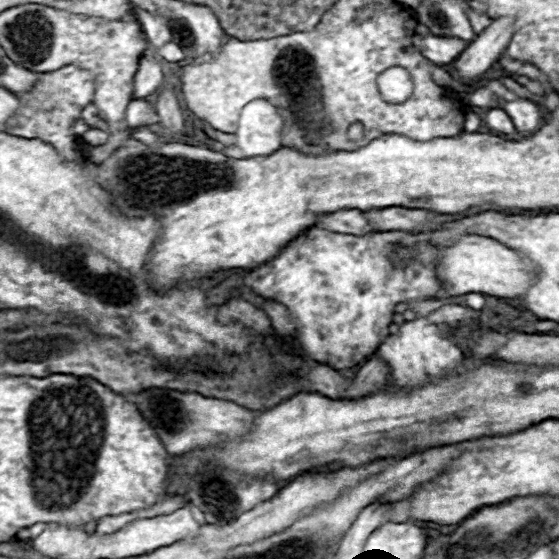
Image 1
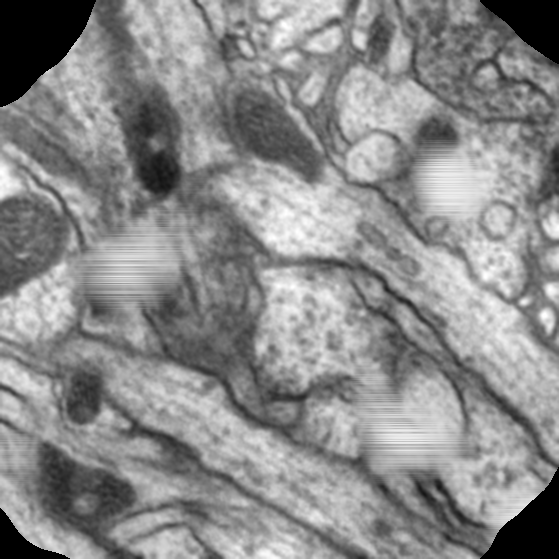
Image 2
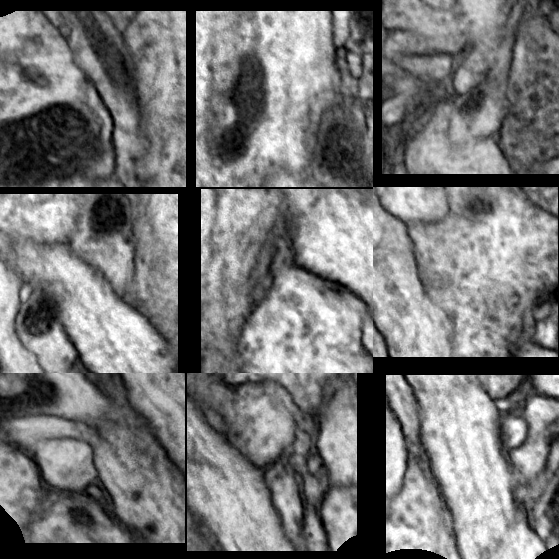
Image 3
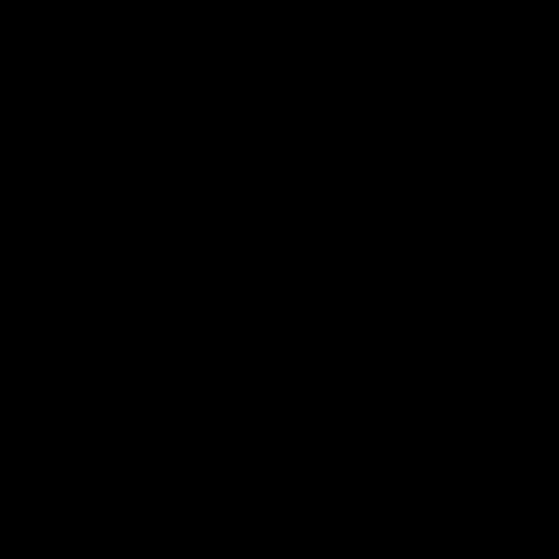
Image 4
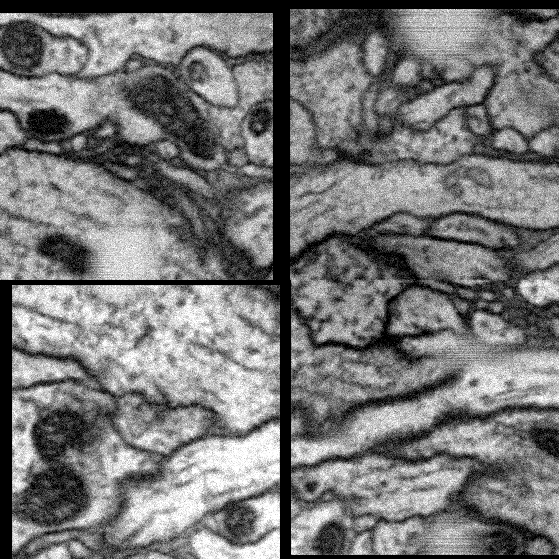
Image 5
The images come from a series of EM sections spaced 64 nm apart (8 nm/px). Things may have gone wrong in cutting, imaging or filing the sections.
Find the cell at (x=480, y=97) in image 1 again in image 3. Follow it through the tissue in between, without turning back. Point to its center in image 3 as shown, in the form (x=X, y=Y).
(x=540, y=412)

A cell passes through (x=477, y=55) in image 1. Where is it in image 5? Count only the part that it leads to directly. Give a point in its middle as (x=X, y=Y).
(x=420, y=114)

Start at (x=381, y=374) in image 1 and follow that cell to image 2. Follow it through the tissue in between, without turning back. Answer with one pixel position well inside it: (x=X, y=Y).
(x=286, y=414)

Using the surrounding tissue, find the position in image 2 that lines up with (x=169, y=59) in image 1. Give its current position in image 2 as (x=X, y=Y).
(x=353, y=44)

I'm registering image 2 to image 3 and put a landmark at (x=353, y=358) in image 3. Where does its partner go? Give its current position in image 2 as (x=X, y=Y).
(x=365, y=324)

